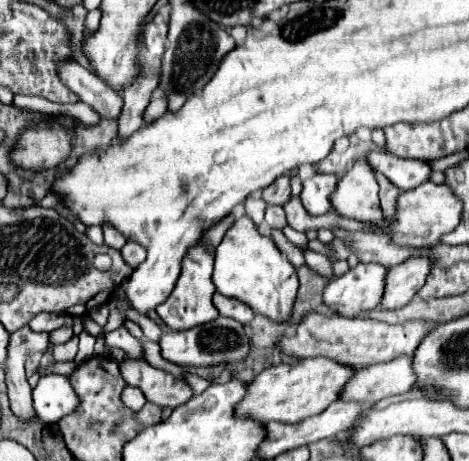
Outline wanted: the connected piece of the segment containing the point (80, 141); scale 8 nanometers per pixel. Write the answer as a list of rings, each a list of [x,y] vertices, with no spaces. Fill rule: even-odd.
[[[78,120],[76,136],[72,136],[72,152],[70,152],[68,160],[64,160],[60,164],[60,172],[66,168],[72,168],[82,152],[108,146],[110,140],[116,136],[116,130],[118,130],[116,120],[100,120],[96,126],[86,126]]]

